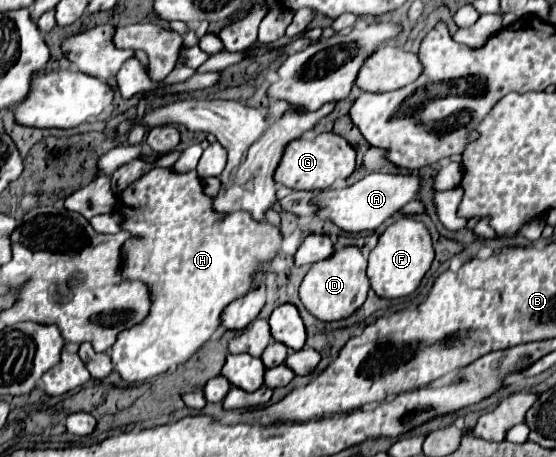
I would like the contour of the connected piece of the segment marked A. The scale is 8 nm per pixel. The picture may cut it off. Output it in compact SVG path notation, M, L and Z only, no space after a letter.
M368 174L366 178L354 182L352 186L346 186L342 190L334 190L328 188L324 192L312 192L312 206L318 212L328 212L328 220L334 222L338 228L346 230L346 232L364 232L364 230L374 230L378 228L382 222L386 222L388 218L394 216L394 212L398 212L404 204L408 204L410 200L416 198L416 190L418 190L418 176L412 174Z

